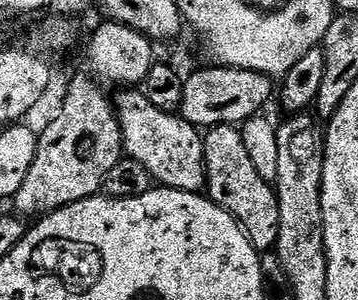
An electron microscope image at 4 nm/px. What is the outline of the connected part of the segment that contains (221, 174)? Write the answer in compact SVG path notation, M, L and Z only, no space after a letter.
M214 126L203 135L206 160L206 194L244 229L254 248L268 252L278 240L278 200L273 183L262 180L236 126Z

